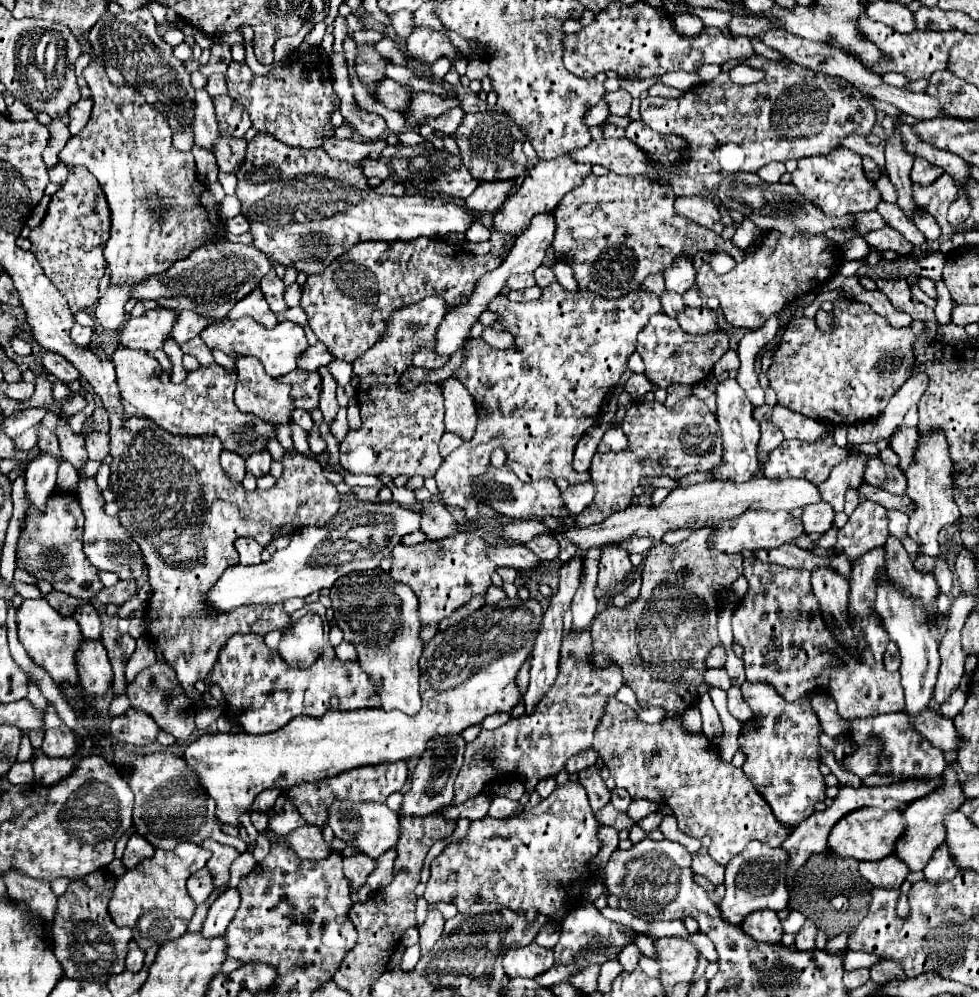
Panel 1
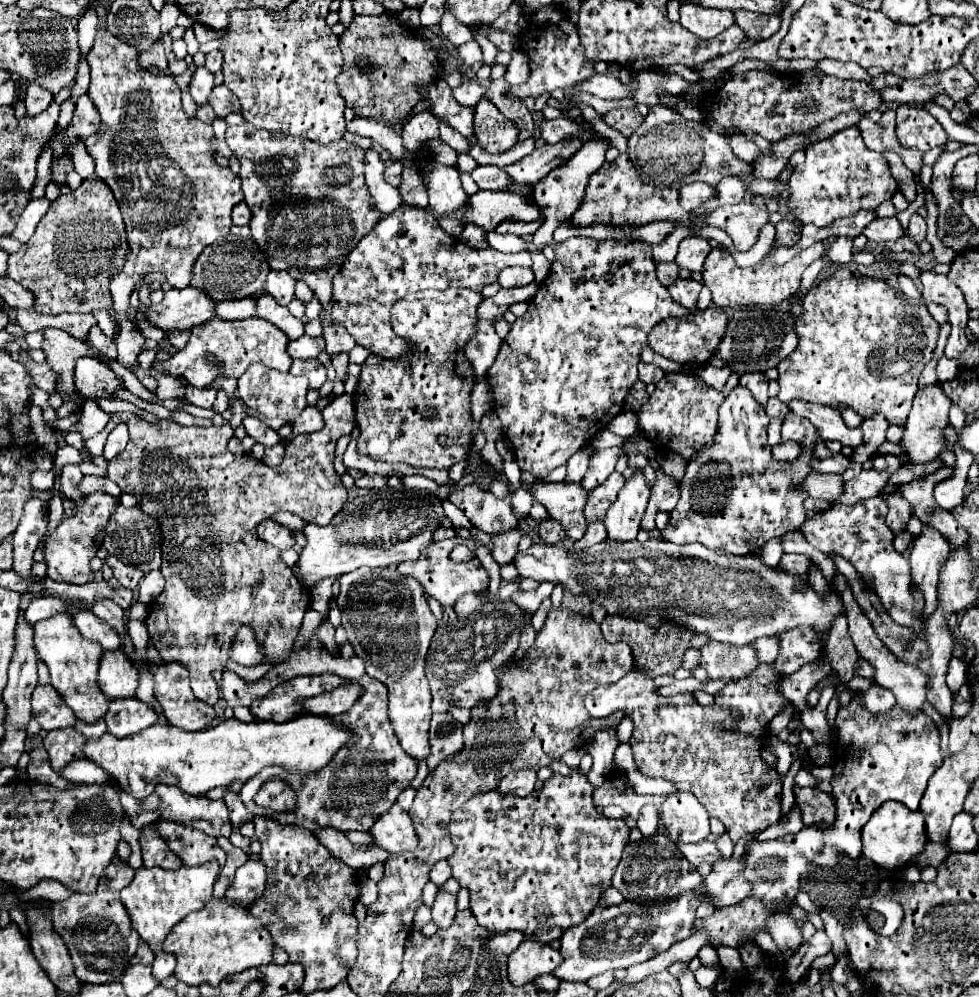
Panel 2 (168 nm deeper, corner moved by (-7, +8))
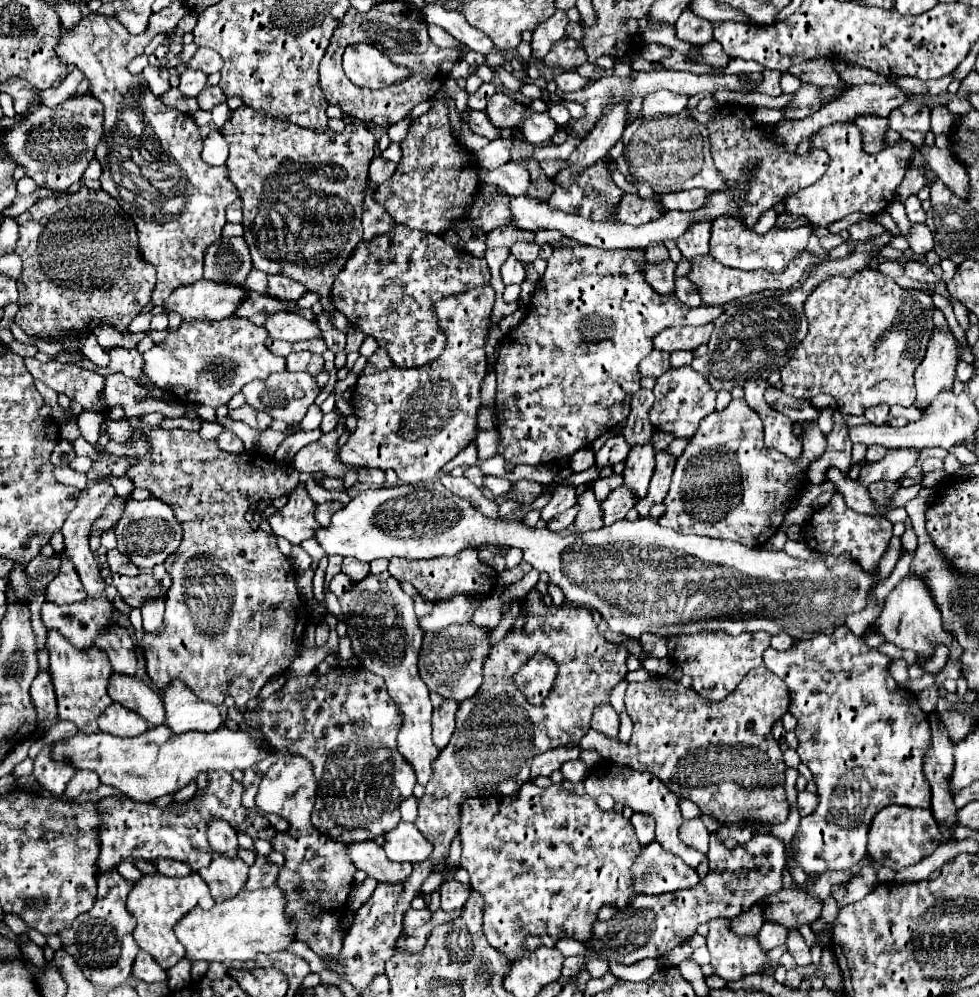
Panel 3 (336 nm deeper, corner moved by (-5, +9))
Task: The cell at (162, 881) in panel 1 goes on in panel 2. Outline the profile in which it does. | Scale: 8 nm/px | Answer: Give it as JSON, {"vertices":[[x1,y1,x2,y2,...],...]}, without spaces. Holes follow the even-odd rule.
{"vertices":[[209,862,205,866,189,868,181,866,175,872,163,870,163,868,139,868,135,870,133,882,121,890,121,900,131,916,133,930,141,936,143,942,155,952,155,962,153,962,153,976,157,980,163,980,173,974,173,968,177,964,173,954,167,954,163,950,163,940,171,932,171,928,183,920,189,912,201,910,211,898,213,898,213,884,219,878,221,866,217,862]]}

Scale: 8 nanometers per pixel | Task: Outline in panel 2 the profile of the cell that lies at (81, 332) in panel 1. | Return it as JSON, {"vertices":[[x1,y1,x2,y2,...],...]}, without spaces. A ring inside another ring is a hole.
{"vertices":[[93,326,93,328,89,330,87,340,89,340,91,348,95,348,95,350,99,350,99,352,103,352,103,350,113,342,109,336,105,336,105,334,101,332,101,328,99,328,99,326]]}

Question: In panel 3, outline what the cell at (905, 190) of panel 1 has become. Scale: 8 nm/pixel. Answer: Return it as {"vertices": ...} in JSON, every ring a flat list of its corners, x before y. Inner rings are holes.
{"vertices":[[911,225,905,239,909,241,911,251,917,255,925,255,929,249,933,249,933,237,927,225]]}

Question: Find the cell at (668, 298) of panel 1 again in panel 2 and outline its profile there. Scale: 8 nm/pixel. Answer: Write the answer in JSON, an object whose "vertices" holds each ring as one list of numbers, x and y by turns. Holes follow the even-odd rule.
{"vertices":[[659,262,657,264,657,278,663,286,669,286,679,272,679,266,675,262]]}

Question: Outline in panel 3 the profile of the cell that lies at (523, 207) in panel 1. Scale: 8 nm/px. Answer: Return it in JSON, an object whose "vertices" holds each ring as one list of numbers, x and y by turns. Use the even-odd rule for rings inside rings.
{"vertices":[[499,227,499,229,493,229,487,234,485,244,489,249,495,247,507,247,510,249,511,243,517,242,517,239,533,242,535,241,535,233,515,229,515,227]]}

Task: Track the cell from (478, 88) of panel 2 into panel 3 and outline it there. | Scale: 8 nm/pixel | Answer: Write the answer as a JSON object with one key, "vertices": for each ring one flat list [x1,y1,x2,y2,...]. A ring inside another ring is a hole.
{"vertices":[[483,83,475,93,469,93,469,95,467,95,467,105,469,105,471,109,475,109,475,111,483,111,483,107,487,105,489,97,491,97,495,91,497,91,497,89,495,89,493,83]]}

